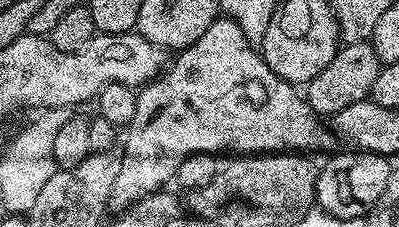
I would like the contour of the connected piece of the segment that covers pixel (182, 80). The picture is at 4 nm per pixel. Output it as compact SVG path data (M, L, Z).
M217 17L214 23L210 23L210 27L206 27L202 39L179 50L173 57L176 58L167 62L160 76L137 92L138 108L122 137L124 149L120 153L118 179L114 179L110 202L113 210L128 209L138 199L161 192L167 186L164 184L175 178L178 167L182 167L182 159L195 153L221 155L229 149L232 155L259 155L312 151L308 149L320 149L331 143L333 134L308 106L305 94L297 86L270 71L259 48L251 45L246 35L242 35L242 27L238 27L238 23L231 17Z

